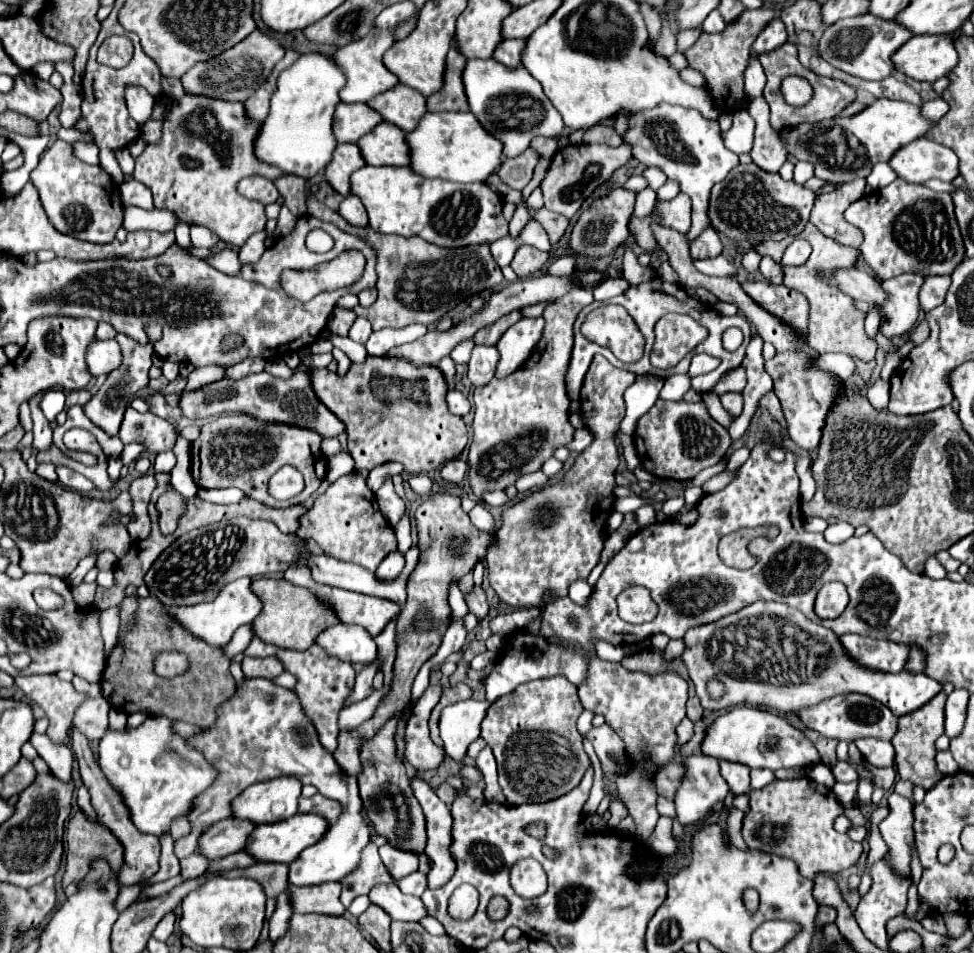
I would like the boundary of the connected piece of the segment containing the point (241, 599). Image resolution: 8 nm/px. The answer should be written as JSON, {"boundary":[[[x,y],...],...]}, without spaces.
{"boundary":[[[238,579],[228,583],[214,601],[208,603],[198,603],[198,605],[190,605],[190,607],[166,607],[166,615],[174,621],[180,621],[180,627],[184,627],[188,633],[196,635],[196,639],[210,643],[212,647],[220,647],[226,645],[230,641],[230,637],[234,635],[234,631],[240,625],[248,625],[256,619],[256,615],[262,611],[262,603],[260,599],[252,593],[250,589],[250,579]]]}

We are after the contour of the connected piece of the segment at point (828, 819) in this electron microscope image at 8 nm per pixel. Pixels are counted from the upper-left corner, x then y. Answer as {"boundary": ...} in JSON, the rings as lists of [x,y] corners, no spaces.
{"boundary":[[[776,779],[762,789],[750,791],[750,811],[742,823],[742,837],[750,849],[792,859],[800,875],[806,879],[814,879],[816,875],[834,875],[852,867],[862,853],[860,843],[834,829],[834,819],[840,813],[842,807],[832,789],[814,779]]]}

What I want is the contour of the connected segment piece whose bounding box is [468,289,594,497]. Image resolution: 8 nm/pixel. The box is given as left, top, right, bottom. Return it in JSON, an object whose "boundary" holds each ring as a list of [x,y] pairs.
{"boundary":[[[580,289],[580,291],[570,291],[568,295],[564,295],[564,299],[558,299],[556,303],[548,305],[542,315],[546,319],[542,339],[538,341],[536,351],[524,363],[524,367],[516,369],[506,379],[492,379],[488,385],[474,389],[474,435],[472,435],[472,445],[468,453],[468,467],[470,467],[468,479],[476,497],[480,497],[484,491],[490,491],[490,489],[504,491],[508,485],[514,485],[516,477],[530,471],[538,471],[540,465],[552,457],[554,449],[572,441],[574,429],[568,421],[570,399],[564,389],[564,373],[568,369],[570,351],[574,343],[572,325],[576,321],[576,315],[592,301],[594,301],[592,293],[588,289]]]}

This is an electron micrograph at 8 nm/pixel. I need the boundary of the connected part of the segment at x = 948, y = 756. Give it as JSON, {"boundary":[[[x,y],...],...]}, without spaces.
{"boundary":[[[948,749],[946,751],[940,751],[936,755],[936,763],[938,763],[938,769],[942,771],[942,775],[948,775],[948,773],[956,773],[958,771],[958,765],[954,763],[952,753]]]}

